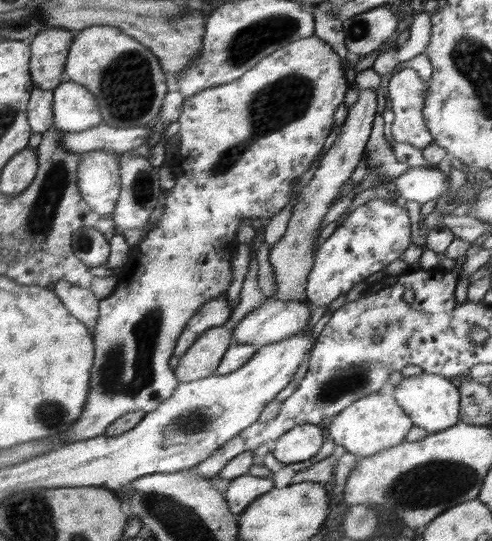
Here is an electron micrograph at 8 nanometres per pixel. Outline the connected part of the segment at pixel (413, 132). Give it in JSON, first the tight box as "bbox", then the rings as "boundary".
{"bbox":[388,68,434,150],"boundary":[[[398,68],[388,82],[388,96],[392,101],[394,121],[391,136],[397,142],[407,142],[423,150],[434,142],[424,118],[427,84],[411,68]]]}

